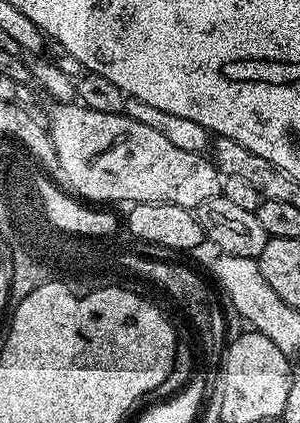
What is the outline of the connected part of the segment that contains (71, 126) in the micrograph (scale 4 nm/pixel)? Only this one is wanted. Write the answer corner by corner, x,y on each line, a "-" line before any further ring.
75,101
57,102
46,117
46,129
54,144
56,166
64,173
64,178
73,186
81,199
92,204
108,204
104,202
169,202
179,206
195,208
211,198
219,198
222,194
222,175
216,168
215,161
204,154
186,152
170,144
166,136
154,132
154,128
146,128
146,124
138,124
138,120
129,118
127,114
107,114
94,112

